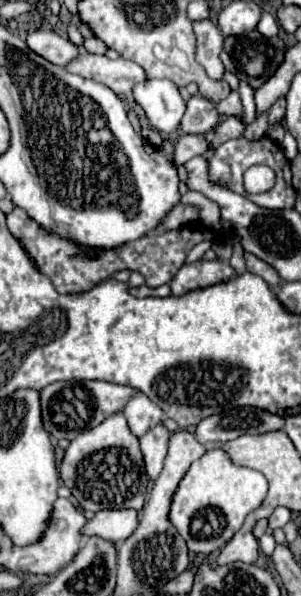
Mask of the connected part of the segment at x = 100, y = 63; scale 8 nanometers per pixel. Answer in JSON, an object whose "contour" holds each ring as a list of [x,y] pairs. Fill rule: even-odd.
{"contour":[[[82,51],[82,55],[76,61],[68,63],[66,69],[70,73],[78,73],[82,77],[88,77],[88,79],[108,85],[116,95],[124,95],[126,103],[138,113],[143,126],[141,135],[156,147],[162,145],[163,139],[160,133],[147,127],[148,121],[144,111],[132,99],[132,87],[146,79],[144,69],[140,65],[126,61],[126,59],[108,59],[106,55],[94,55],[94,53]]]}

